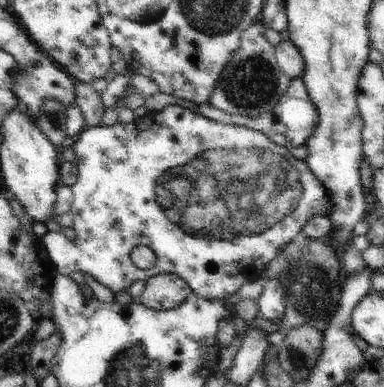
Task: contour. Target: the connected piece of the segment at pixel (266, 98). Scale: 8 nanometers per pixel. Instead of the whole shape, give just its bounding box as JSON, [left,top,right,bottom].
[208,20,290,118]

